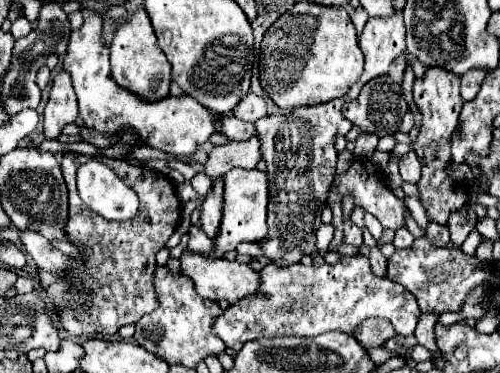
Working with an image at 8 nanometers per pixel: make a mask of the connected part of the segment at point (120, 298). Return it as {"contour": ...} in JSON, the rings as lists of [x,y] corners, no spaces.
{"contour":[[[65,153],[61,157],[61,171],[63,171],[63,177],[65,177],[65,183],[67,183],[67,189],[69,189],[69,223],[67,223],[67,235],[71,237],[71,243],[73,245],[79,245],[83,243],[87,249],[85,249],[85,261],[79,271],[75,271],[69,281],[61,281],[61,279],[55,279],[51,277],[51,273],[43,273],[43,271],[37,271],[39,273],[39,281],[43,285],[43,289],[47,291],[47,295],[53,299],[55,303],[55,309],[59,311],[61,315],[61,321],[63,321],[63,327],[75,335],[75,337],[93,337],[93,335],[113,335],[117,333],[117,329],[121,325],[127,325],[127,323],[137,323],[145,313],[151,313],[157,309],[159,301],[157,301],[157,293],[153,289],[153,281],[151,281],[151,275],[157,267],[155,263],[155,255],[161,247],[165,247],[167,239],[175,233],[177,225],[179,225],[179,217],[181,217],[181,199],[177,195],[177,189],[175,189],[175,183],[165,177],[163,173],[159,171],[153,171],[153,169],[147,169],[147,167],[139,167],[139,165],[129,165],[127,161],[123,159],[117,159],[117,177],[123,179],[123,183],[127,183],[137,195],[139,195],[139,213],[137,217],[133,217],[131,221],[103,221],[103,217],[95,215],[77,195],[77,187],[75,187],[75,173],[79,169],[79,165],[87,163],[89,161],[89,155],[79,155],[79,153]]]}

